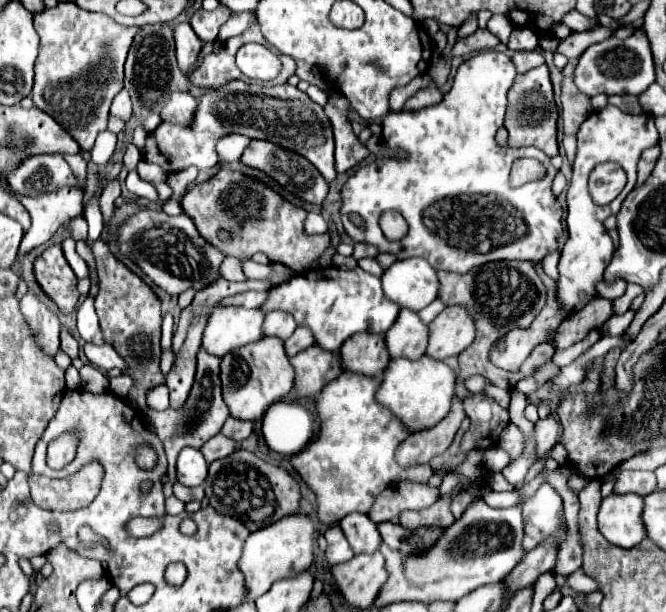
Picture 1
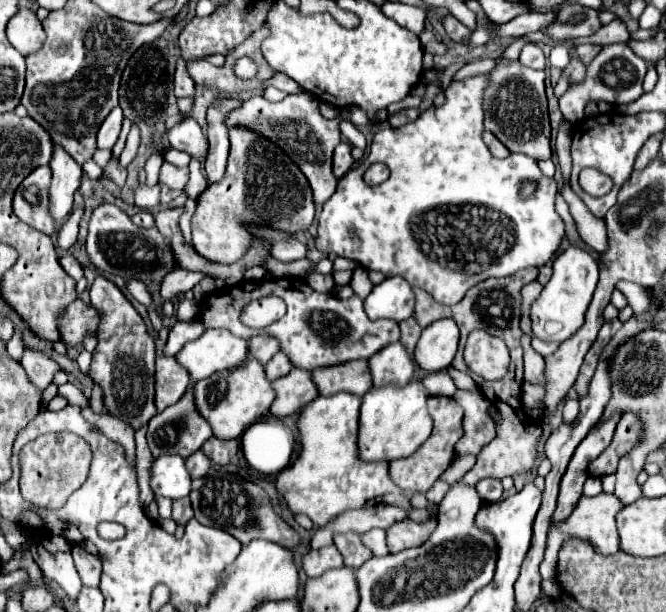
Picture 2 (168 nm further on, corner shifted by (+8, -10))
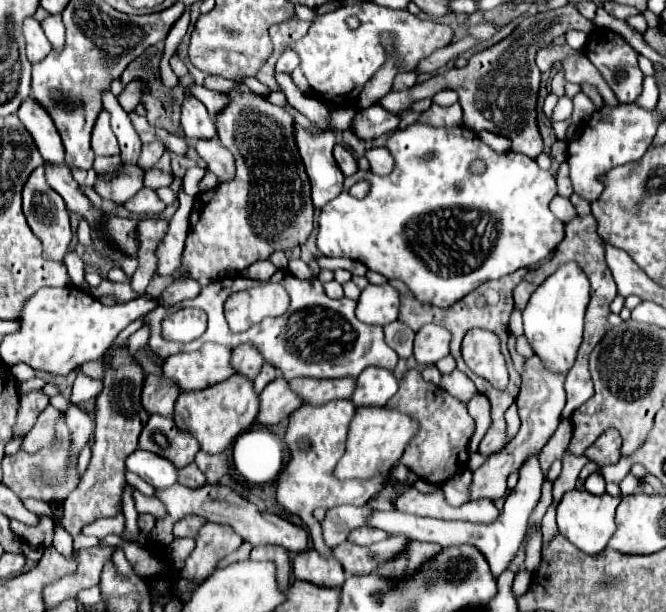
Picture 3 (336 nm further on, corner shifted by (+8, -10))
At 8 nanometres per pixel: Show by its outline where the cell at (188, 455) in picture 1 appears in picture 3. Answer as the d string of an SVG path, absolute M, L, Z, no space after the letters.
M137 448L127 458L127 470L139 474L155 490L169 488L169 486L173 486L177 482L177 468L175 468L175 464L171 460L161 458L157 454L141 450L141 448Z

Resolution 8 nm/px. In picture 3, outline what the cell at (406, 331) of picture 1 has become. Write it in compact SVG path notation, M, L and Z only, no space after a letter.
M367 368L357 376L357 388L351 396L355 406L385 406L397 392L399 382L393 370Z

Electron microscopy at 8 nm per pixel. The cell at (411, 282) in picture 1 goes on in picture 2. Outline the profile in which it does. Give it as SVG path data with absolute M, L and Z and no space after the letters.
M391 276L385 278L381 284L373 286L371 294L363 300L365 312L369 318L389 318L395 322L407 320L413 316L415 296L411 284L405 278Z

